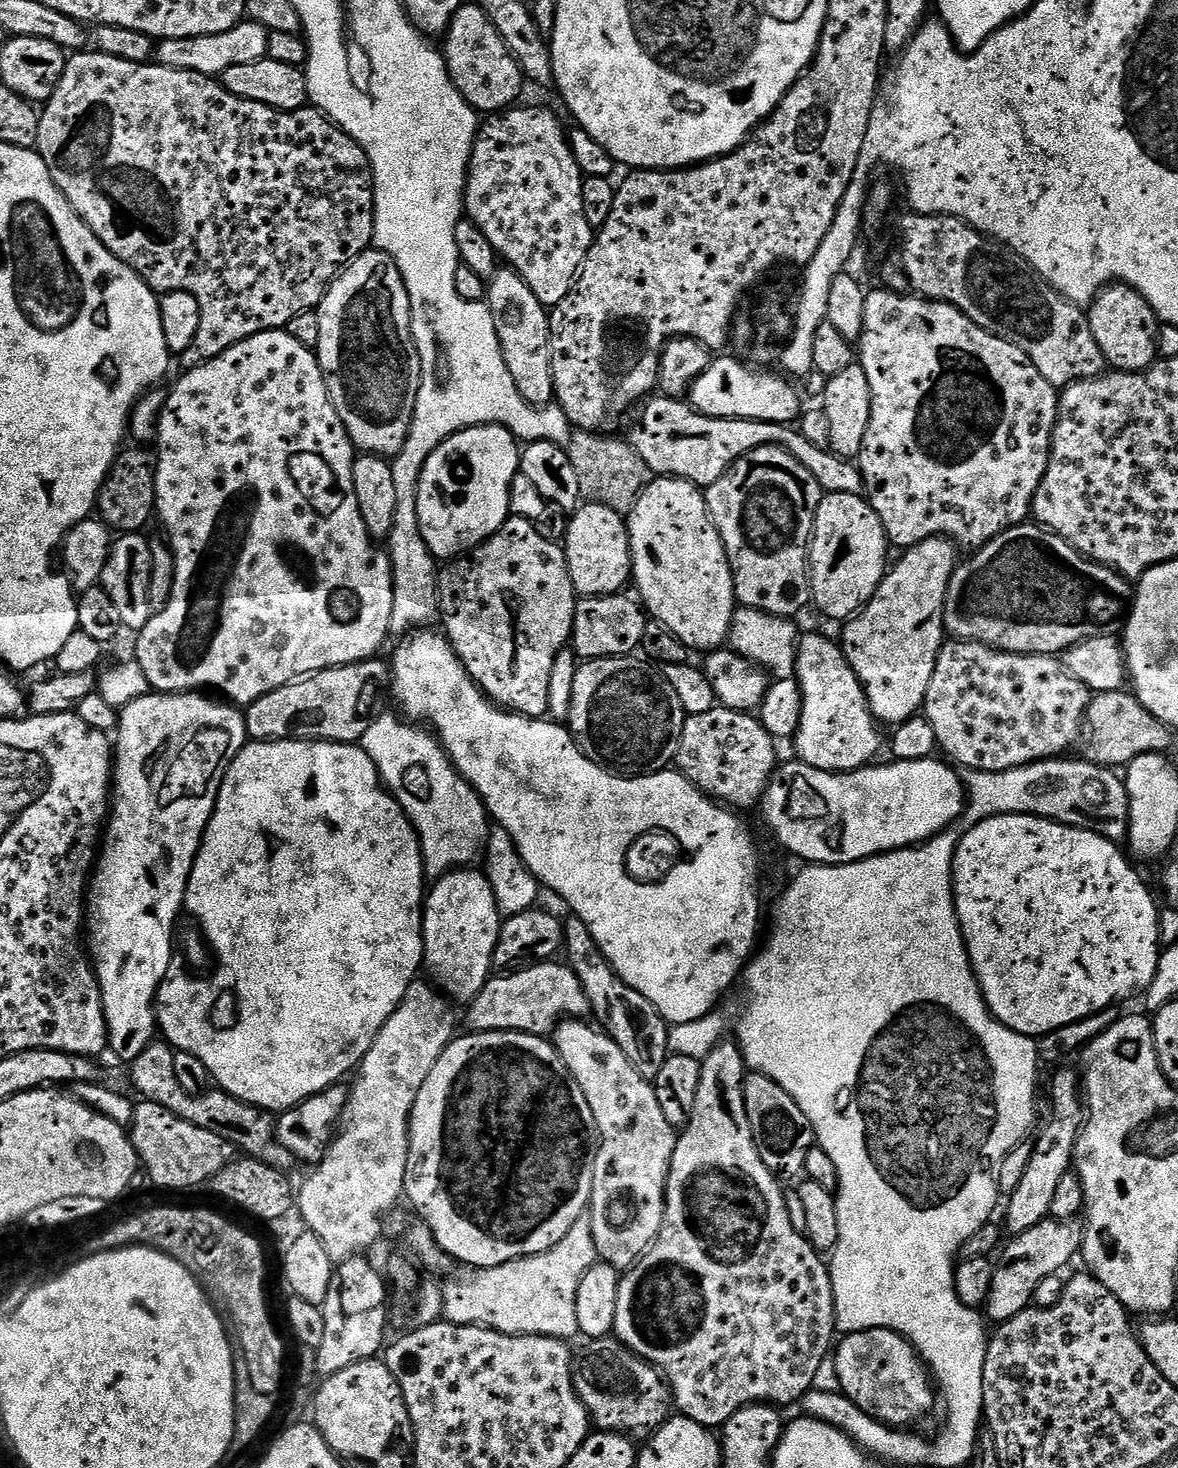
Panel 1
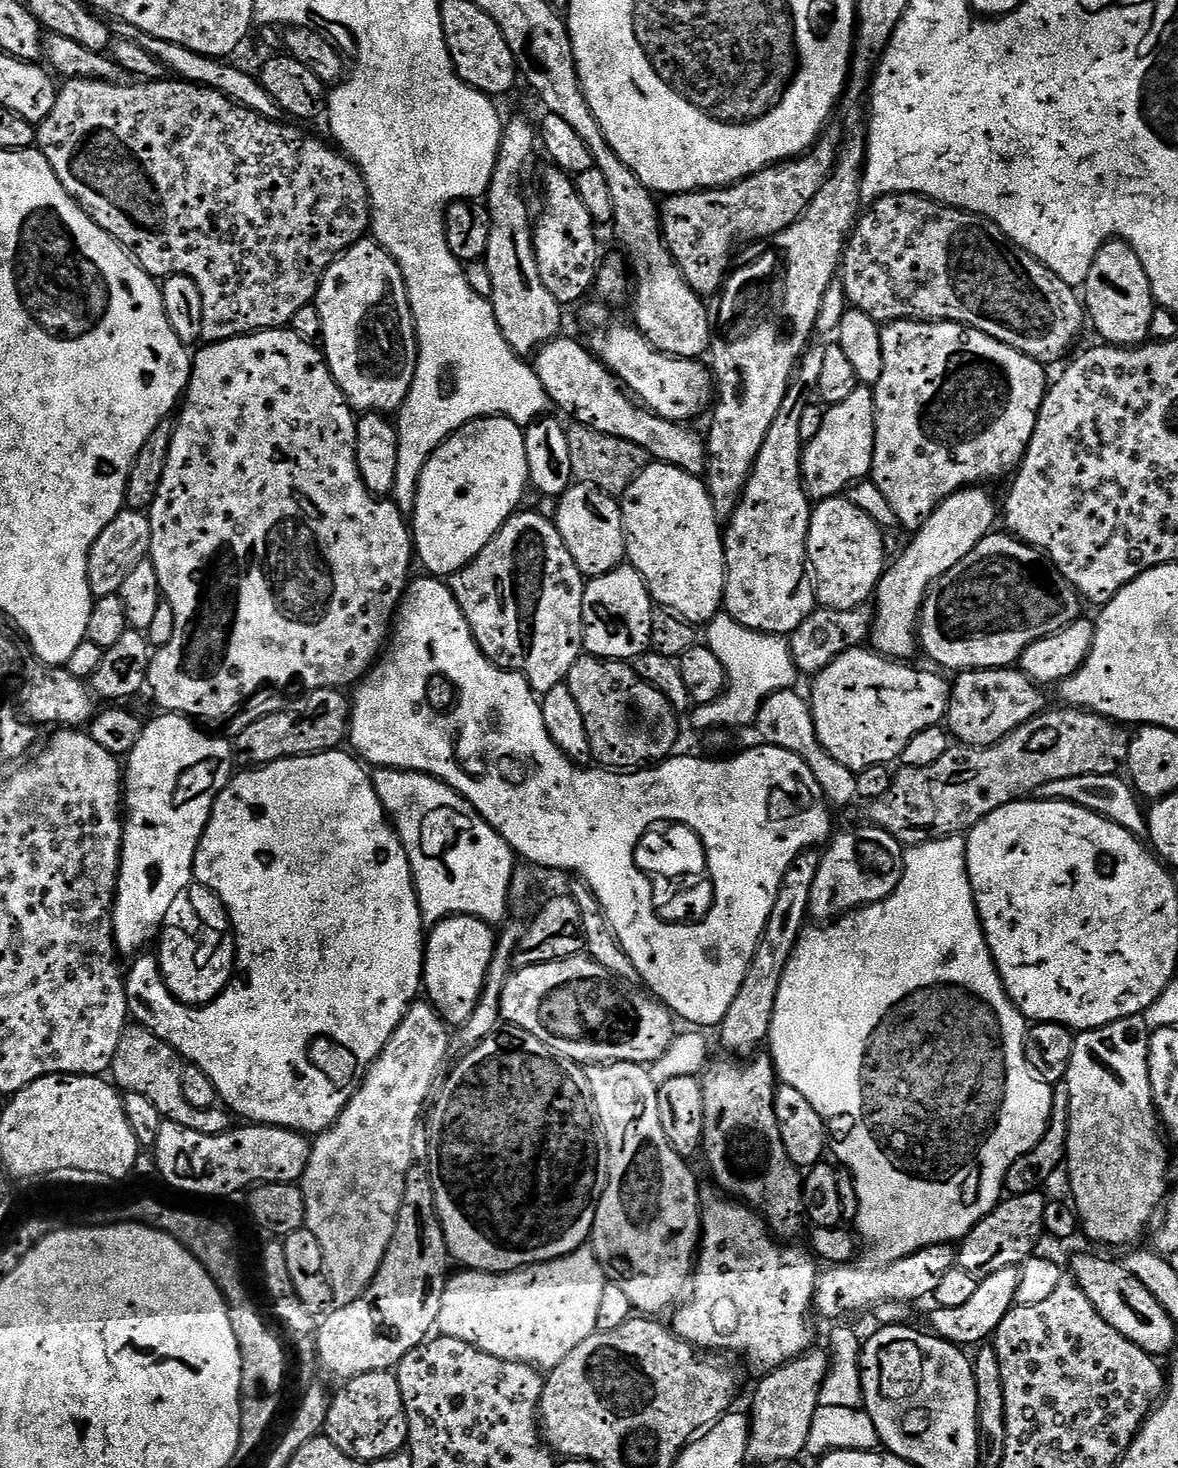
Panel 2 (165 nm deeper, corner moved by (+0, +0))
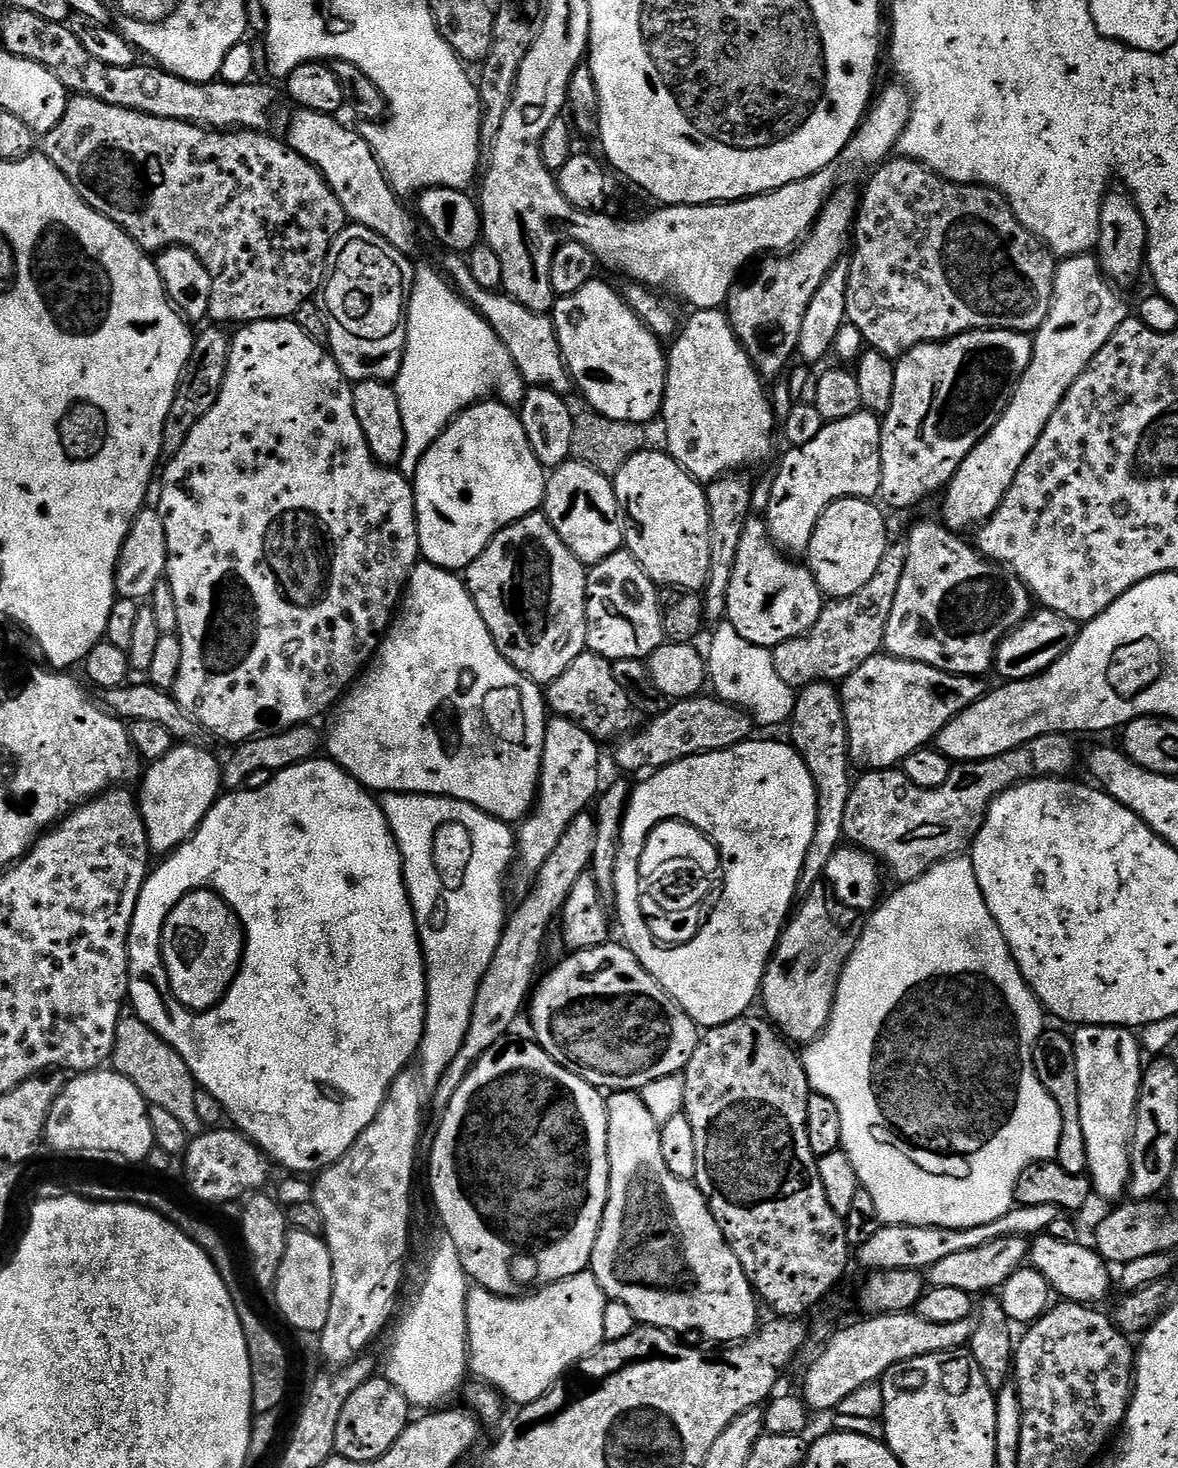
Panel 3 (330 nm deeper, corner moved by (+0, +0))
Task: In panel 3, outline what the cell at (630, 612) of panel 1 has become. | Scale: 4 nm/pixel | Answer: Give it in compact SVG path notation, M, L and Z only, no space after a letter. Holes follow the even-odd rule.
M621 550L610 554L606 559L599 560L598 563L591 565L586 572L586 599L584 602L584 623L582 625L582 640L586 643L587 651L596 653L597 656L603 656L605 661L611 662L614 660L639 660L643 661L650 653L659 646L659 644L665 643L664 631L662 630L662 622L660 621L660 602L658 599L657 585L653 584L650 577L640 569L640 563L637 562L633 556L627 550Z

